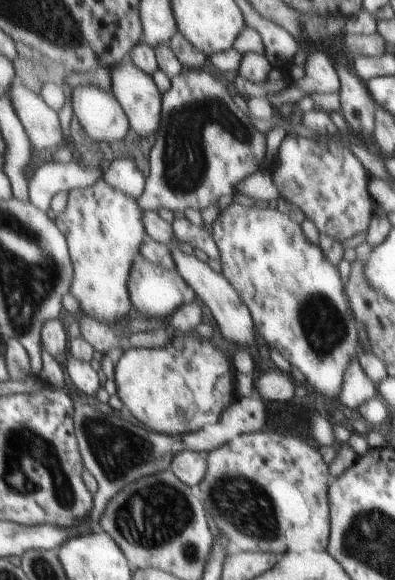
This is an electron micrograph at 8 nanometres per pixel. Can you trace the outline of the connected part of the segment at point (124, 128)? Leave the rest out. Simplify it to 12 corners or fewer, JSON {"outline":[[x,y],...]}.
{"outline":[[78,86],[73,116],[96,141],[120,142],[130,129],[112,91]]}

